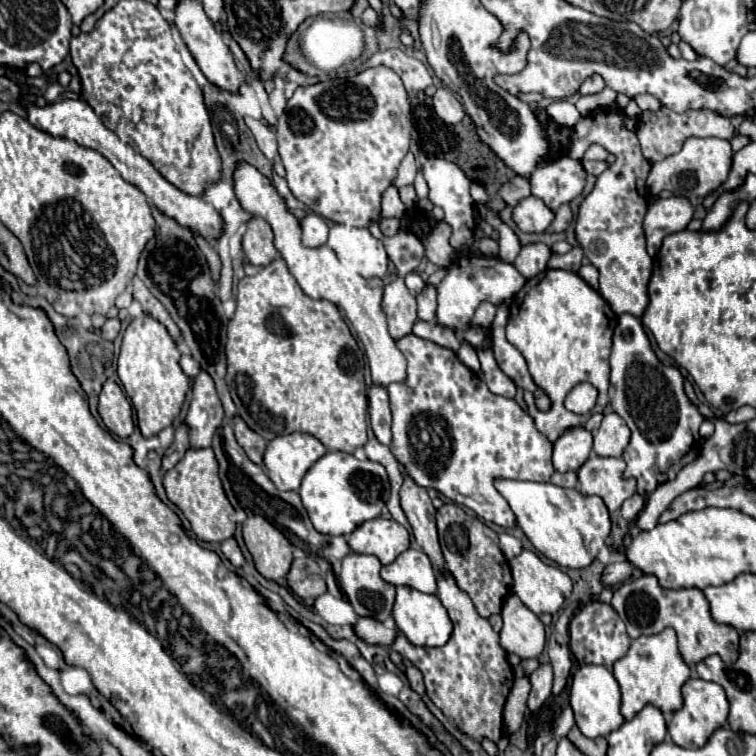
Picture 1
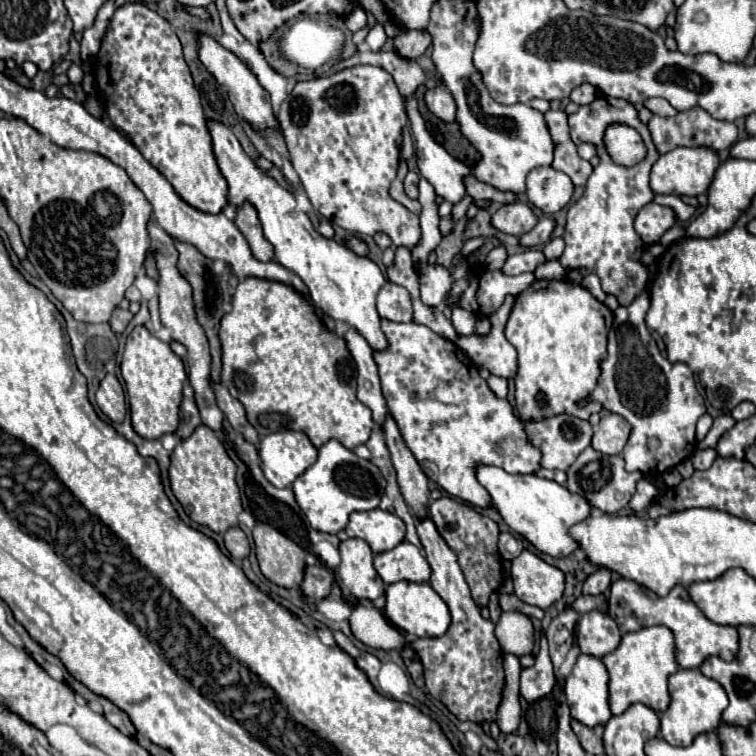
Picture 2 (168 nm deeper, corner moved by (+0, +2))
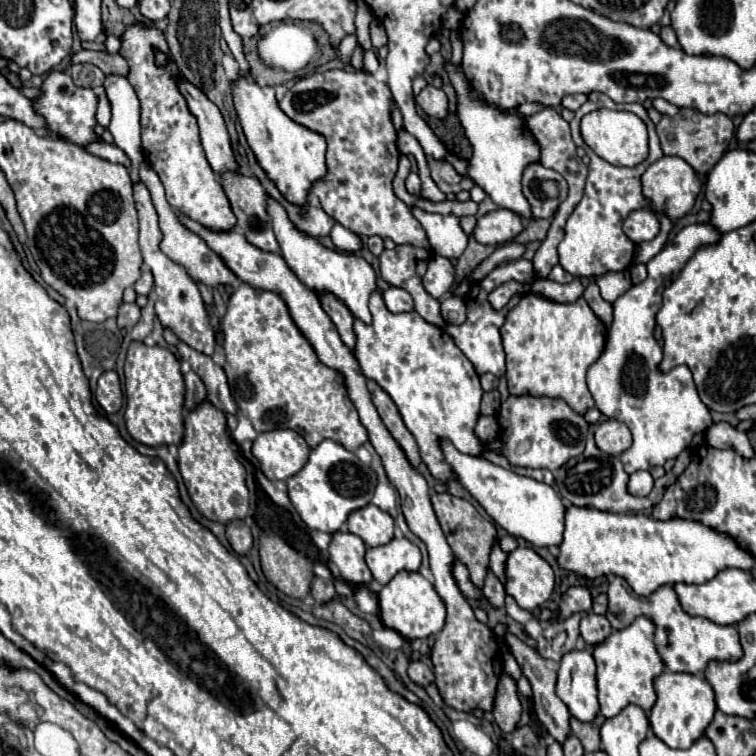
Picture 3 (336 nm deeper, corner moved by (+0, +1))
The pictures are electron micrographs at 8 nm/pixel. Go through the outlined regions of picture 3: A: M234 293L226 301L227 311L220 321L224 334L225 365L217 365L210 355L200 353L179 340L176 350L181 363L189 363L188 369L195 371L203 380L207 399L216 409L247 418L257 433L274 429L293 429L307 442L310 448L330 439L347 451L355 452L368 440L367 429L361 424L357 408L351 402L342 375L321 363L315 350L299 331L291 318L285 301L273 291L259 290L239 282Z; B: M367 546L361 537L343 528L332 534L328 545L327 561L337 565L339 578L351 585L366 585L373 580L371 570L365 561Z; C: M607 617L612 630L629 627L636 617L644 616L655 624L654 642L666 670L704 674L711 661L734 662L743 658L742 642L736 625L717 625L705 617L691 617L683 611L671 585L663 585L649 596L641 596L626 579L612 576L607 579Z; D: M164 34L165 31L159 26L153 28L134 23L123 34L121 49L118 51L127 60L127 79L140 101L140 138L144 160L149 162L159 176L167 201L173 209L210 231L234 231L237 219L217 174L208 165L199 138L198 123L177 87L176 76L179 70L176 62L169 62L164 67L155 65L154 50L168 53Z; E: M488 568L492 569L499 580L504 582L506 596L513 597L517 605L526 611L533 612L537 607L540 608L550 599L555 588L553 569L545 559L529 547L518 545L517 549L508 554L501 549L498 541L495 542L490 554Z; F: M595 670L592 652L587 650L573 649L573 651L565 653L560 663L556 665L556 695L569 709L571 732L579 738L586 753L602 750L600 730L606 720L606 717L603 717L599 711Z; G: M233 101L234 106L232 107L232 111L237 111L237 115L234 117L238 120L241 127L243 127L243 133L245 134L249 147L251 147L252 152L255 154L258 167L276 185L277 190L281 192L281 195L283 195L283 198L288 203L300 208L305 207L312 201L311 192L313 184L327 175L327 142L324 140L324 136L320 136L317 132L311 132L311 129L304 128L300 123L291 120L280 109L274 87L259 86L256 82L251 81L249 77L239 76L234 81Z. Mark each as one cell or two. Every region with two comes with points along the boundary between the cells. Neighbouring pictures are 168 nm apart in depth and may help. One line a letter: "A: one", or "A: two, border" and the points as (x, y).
A: two, border (222, 367), (230, 394), (239, 414)
B: one
C: one
D: one
E: two, border (508, 554), (504, 561), (505, 581)
F: two, border (599, 711), (591, 720), (586, 722), (572, 715), (570, 716)
G: one

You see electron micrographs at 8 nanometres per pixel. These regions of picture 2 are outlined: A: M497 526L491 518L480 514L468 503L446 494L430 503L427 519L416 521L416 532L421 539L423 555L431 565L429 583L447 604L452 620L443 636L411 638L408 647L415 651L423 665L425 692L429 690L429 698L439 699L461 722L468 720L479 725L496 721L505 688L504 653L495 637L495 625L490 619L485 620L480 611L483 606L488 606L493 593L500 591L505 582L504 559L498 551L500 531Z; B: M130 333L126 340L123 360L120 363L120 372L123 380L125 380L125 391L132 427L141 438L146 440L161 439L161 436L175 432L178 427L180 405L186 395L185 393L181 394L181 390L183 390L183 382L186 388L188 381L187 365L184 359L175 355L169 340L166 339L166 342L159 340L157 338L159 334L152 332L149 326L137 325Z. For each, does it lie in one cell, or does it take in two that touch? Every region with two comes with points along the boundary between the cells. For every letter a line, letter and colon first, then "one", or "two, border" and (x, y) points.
A: two, border (430, 516), (430, 520), (438, 534), (456, 556), (470, 595), (479, 609)
B: one

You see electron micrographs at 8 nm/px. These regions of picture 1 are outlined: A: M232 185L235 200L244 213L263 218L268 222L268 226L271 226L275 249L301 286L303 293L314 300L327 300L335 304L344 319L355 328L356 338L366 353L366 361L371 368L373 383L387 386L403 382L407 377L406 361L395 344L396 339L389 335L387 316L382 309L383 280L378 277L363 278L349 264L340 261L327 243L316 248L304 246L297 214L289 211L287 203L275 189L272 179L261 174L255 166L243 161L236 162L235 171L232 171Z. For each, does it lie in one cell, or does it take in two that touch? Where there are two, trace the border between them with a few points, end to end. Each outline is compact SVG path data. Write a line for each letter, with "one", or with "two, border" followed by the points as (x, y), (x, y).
A: one

